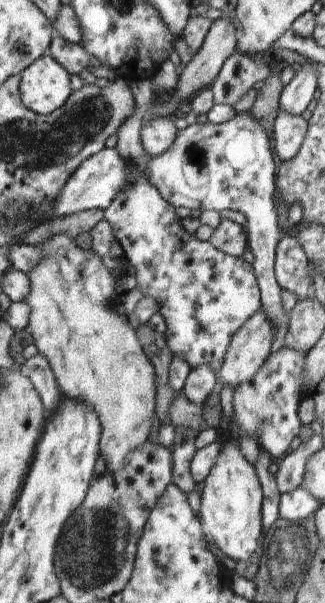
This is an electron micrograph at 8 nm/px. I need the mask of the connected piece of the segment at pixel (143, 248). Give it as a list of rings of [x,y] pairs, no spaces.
[[[138,172],[137,176],[133,179],[132,183],[128,183],[128,186],[124,191],[119,191],[119,194],[112,200],[112,203],[104,210],[104,218],[112,227],[115,239],[123,247],[123,260],[126,261],[126,265],[130,271],[135,271],[135,278],[137,281],[137,286],[144,296],[153,297],[159,305],[158,313],[164,317],[166,322],[166,331],[163,333],[166,338],[166,343],[168,344],[168,349],[171,351],[172,355],[177,355],[182,358],[191,369],[196,369],[200,366],[208,366],[212,368],[213,372],[220,371],[223,364],[223,359],[225,353],[227,352],[229,343],[231,342],[232,336],[240,329],[240,326],[251,318],[252,315],[261,308],[261,293],[258,287],[258,282],[256,281],[256,276],[253,272],[253,267],[251,263],[246,262],[241,257],[231,256],[225,254],[224,252],[218,251],[212,243],[202,242],[194,234],[184,231],[184,226],[182,227],[182,222],[176,217],[176,210],[173,205],[170,205],[164,198],[160,195],[160,192],[148,181],[147,175],[144,172]]]

